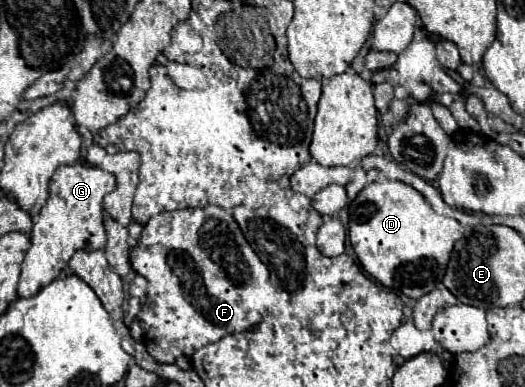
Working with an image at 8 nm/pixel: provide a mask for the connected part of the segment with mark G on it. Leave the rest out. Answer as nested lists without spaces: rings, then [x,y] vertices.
[[[84,163],[64,165],[52,173],[48,185],[48,203],[34,219],[34,227],[30,231],[30,251],[22,261],[20,281],[16,287],[20,297],[34,297],[42,287],[54,281],[76,251],[106,247],[106,233],[102,227],[102,199],[114,189],[114,183],[114,175],[102,169],[90,169]]]

